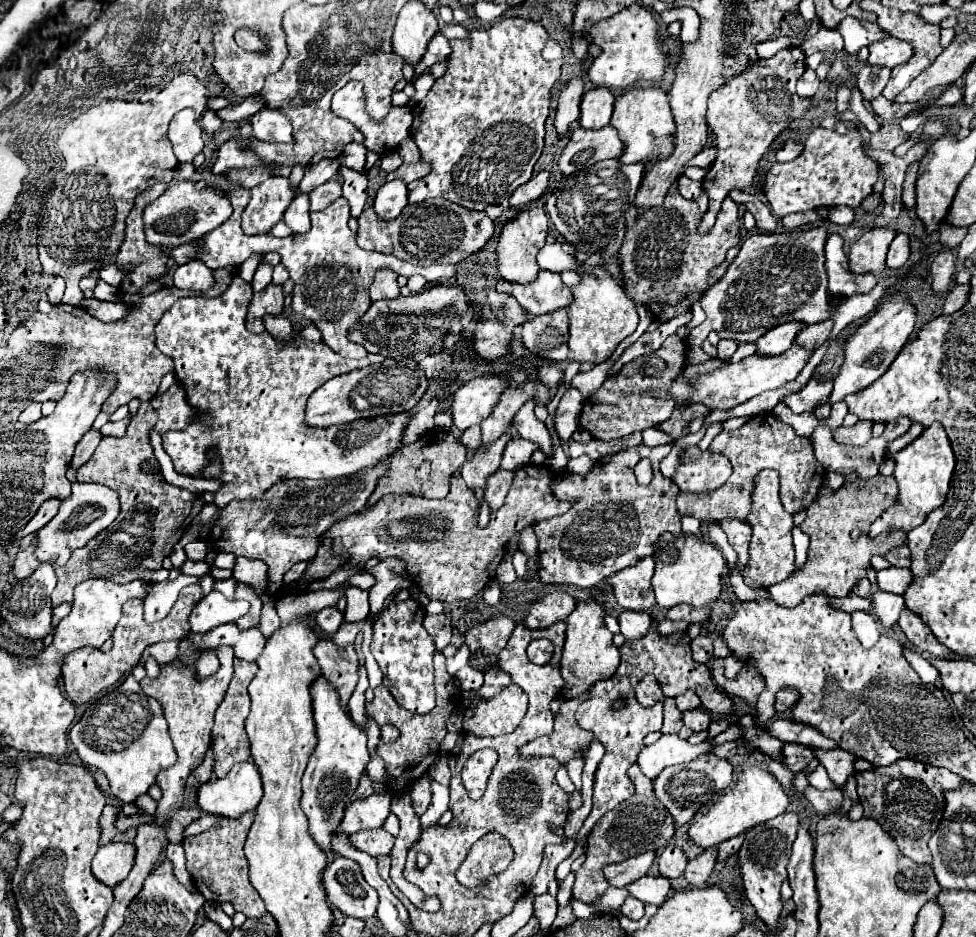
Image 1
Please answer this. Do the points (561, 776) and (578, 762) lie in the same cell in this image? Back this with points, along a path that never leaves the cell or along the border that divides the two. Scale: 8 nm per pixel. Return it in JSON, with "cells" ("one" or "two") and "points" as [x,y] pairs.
{"cells":"two","points":[[565,764],[566,769],[568,770],[568,775],[570,776],[570,779],[574,782],[574,785],[577,787],[577,790]]}

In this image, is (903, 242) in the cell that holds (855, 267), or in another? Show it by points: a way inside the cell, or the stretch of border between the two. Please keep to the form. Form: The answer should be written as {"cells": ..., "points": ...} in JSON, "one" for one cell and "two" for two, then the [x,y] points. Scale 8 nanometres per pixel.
{"cells":"two","points":[[887,271],[887,267],[885,266],[885,256],[888,254],[890,243],[892,242],[892,239],[896,236],[897,232]]}

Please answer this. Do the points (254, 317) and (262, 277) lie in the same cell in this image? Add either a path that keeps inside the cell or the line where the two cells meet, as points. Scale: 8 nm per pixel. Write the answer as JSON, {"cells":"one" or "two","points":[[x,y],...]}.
{"cells":"two","points":[[253,292],[259,293],[262,289],[265,289],[271,282],[273,282]]}

